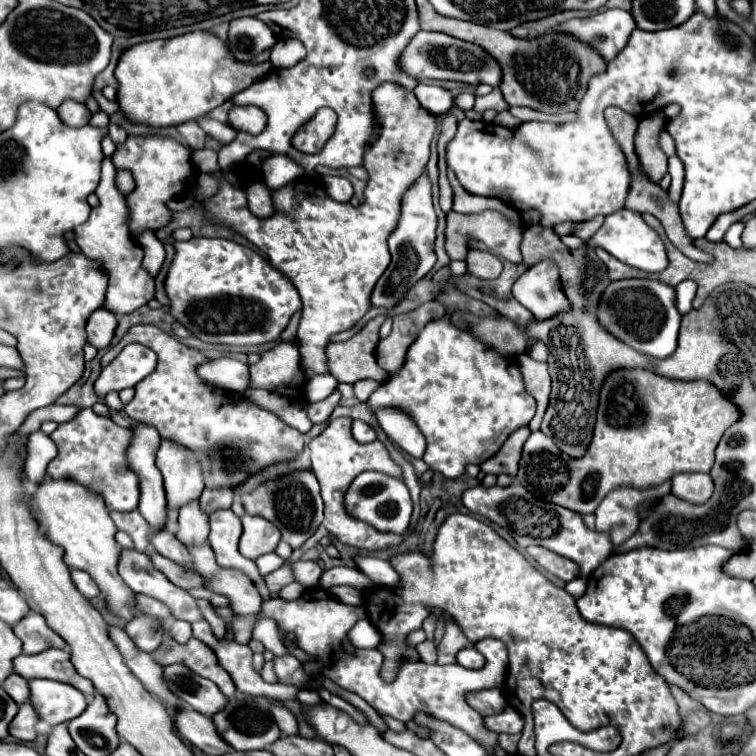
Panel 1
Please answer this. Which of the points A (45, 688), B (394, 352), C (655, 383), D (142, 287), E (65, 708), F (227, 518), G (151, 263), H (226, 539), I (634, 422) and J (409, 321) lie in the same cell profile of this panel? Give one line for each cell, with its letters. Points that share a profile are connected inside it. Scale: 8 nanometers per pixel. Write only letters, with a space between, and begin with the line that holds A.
A E
B J
C I
D
F H
G

